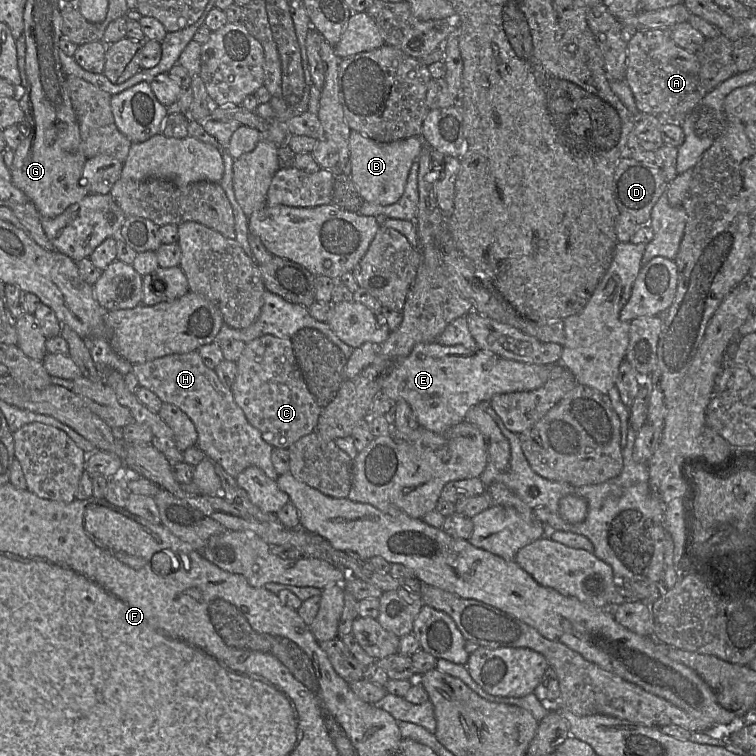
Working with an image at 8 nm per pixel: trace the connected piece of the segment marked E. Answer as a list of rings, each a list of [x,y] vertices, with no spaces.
[[[421,343],[407,357],[396,362],[382,382],[381,393],[395,402],[405,400],[411,406],[419,426],[443,433],[463,422],[468,410],[482,401],[490,401],[498,394],[542,387],[550,379],[552,366],[517,362],[462,345]]]

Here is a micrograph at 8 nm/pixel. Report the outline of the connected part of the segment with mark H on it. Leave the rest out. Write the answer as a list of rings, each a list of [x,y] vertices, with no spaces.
[[[197,351],[170,354],[149,362],[134,364],[131,372],[136,376],[139,386],[154,392],[163,403],[173,404],[187,414],[197,430],[196,446],[231,477],[235,478],[251,466],[260,468],[273,480],[279,476],[271,462],[274,447],[249,423],[243,410],[234,400],[231,387],[223,384],[214,369],[203,363]]]

